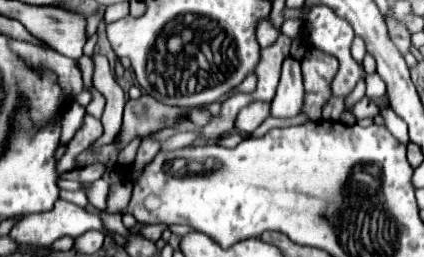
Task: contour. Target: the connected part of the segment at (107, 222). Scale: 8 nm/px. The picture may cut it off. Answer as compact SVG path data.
M101 213L99 217L101 217L103 227L105 227L107 231L113 231L113 233L119 233L119 235L127 235L127 229L125 229L123 223L121 223L121 215L107 215L107 213Z

